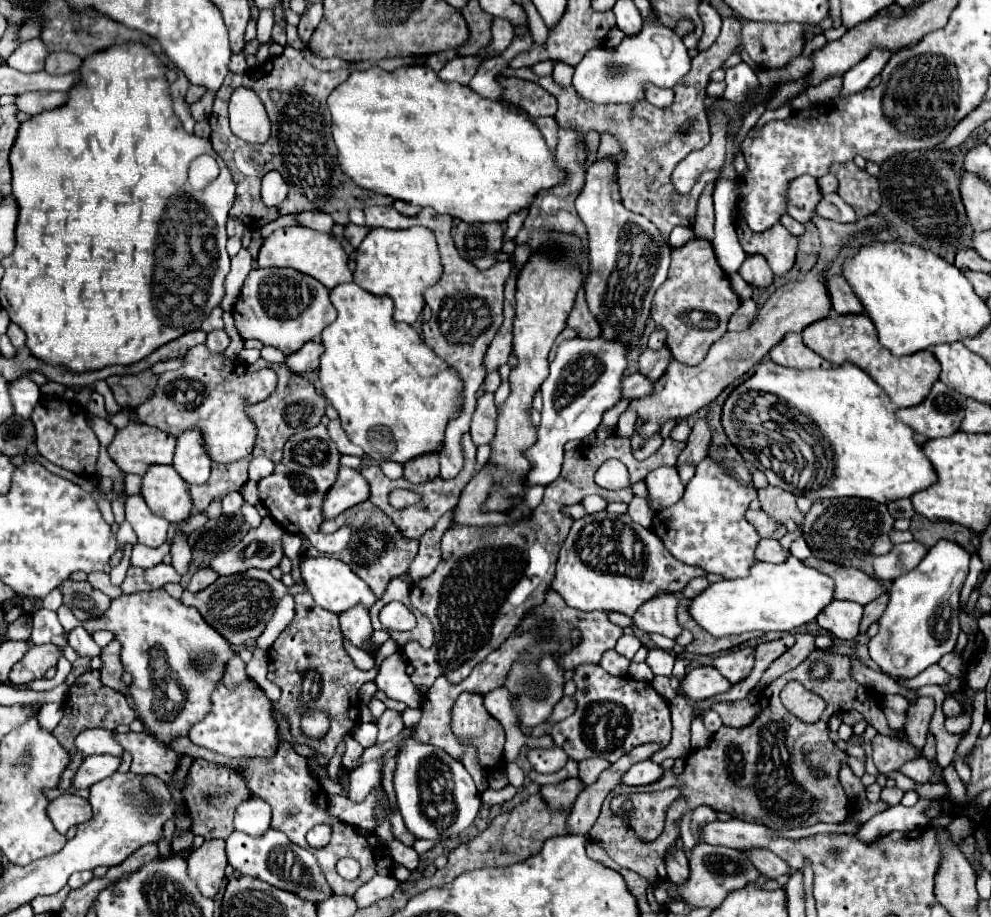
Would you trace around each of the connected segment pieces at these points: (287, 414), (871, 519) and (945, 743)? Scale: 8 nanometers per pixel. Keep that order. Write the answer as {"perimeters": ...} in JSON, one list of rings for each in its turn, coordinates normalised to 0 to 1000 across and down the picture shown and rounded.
{"perimeters":[[[[261,391],[259,396],[251,398],[249,402],[263,402],[263,400],[277,402],[277,407],[282,411],[282,418],[280,418],[280,424],[277,424],[277,429],[273,433],[269,433],[263,439],[251,439],[249,442],[249,453],[255,459],[257,468],[259,468],[255,498],[267,496],[267,498],[271,498],[273,503],[280,505],[282,498],[286,496],[286,485],[288,485],[290,477],[294,477],[294,474],[298,474],[298,472],[302,472],[302,470],[306,470],[310,466],[318,466],[324,459],[324,455],[328,453],[330,437],[328,437],[328,433],[320,431],[318,420],[312,413],[294,407],[288,396],[271,398],[269,394]]],[[[847,542],[843,546],[822,546],[820,549],[820,553],[814,557],[812,568],[810,568],[810,586],[822,607],[835,610],[847,616],[859,616],[875,627],[881,627],[881,610],[887,605],[893,605],[901,597],[901,590],[897,586],[897,581],[901,579],[901,570],[903,566],[897,562],[891,549],[885,549],[879,544],[867,544],[867,542]]],[[[943,786],[939,788],[939,799],[943,802],[946,806],[946,830],[950,836],[956,836],[964,823],[964,817],[968,812],[968,808],[978,799],[978,797],[972,797],[972,799],[966,799],[966,802],[960,802],[960,799],[954,799],[954,795],[950,791],[943,791]]]]}

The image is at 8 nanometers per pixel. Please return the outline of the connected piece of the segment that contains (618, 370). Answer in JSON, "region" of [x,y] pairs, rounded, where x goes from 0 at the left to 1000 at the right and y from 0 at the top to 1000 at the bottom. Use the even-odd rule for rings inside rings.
{"region":[[[584,368],[568,372],[562,381],[562,389],[556,396],[554,411],[546,420],[548,429],[548,448],[546,461],[542,466],[542,481],[534,490],[530,490],[530,498],[536,505],[536,511],[530,518],[528,533],[524,540],[516,540],[516,555],[520,555],[530,538],[538,529],[554,529],[564,520],[568,505],[568,485],[574,479],[588,479],[598,472],[606,461],[606,453],[617,446],[627,435],[627,409],[633,400],[631,376],[621,376],[621,372],[596,370],[588,372]]]}

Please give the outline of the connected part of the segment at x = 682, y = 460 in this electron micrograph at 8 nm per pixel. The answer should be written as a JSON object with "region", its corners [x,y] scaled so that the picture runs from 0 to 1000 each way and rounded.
{"region":[[[705,457],[699,468],[697,468],[697,474],[693,479],[693,485],[691,490],[687,492],[687,496],[683,498],[683,505],[681,509],[685,511],[687,507],[703,507],[707,505],[711,498],[713,498],[713,487],[715,487],[715,481],[717,481],[717,470],[713,468],[713,461],[711,457]]]}

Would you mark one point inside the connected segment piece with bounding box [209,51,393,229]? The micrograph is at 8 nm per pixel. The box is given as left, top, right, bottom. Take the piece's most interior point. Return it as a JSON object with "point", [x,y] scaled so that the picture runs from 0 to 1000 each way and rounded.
{"point":[304,161]}

